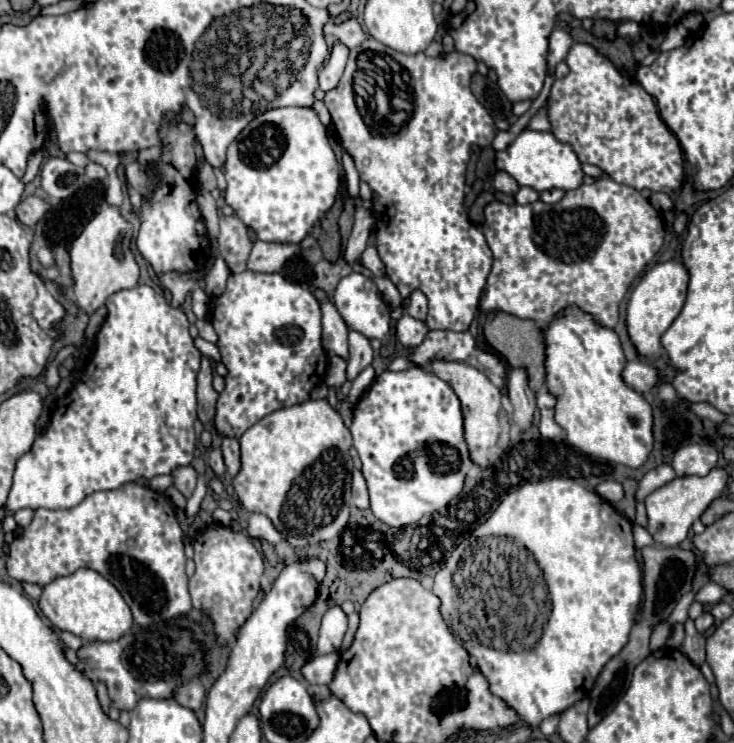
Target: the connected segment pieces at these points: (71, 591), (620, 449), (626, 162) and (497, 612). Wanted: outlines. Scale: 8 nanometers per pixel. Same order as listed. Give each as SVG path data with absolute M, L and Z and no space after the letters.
M79 568L77 572L69 576L61 576L45 584L43 594L39 598L39 608L53 626L67 630L87 642L117 640L133 624L131 610L125 604L119 590L109 580L105 580L99 572L91 568Z
M567 306L555 314L553 320L541 328L541 332L545 338L545 384L557 398L555 422L565 430L567 440L585 454L639 468L653 448L653 416L649 402L639 392L629 388L621 376L627 360L617 332L601 326L589 312L575 306Z
M573 44L565 62L571 72L563 80L553 82L549 100L551 132L557 136L557 140L571 144L581 162L599 166L619 184L627 184L635 190L647 188L651 192L665 194L677 190L685 180L683 150L675 134L669 132L667 124L661 120L655 100L639 84L633 84L631 80L621 76L617 68L589 44Z
M556 476L549 478L541 478L537 482L525 482L518 488L508 492L501 499L501 504L497 506L497 510L483 522L479 524L479 528L473 530L473 534L463 540L455 550L453 556L449 558L449 562L435 574L433 580L433 592L435 596L441 600L439 610L443 612L443 618L449 624L449 630L453 632L455 640L459 644L463 644L463 648L469 652L469 656L473 656L477 668L483 672L483 676L489 682L489 688L495 696L499 696L509 708L515 708L515 712L519 712L519 718L527 724L537 726L541 720L553 716L553 714L561 714L563 710L567 710L571 704L579 702L581 698L585 698L589 694L589 690L593 688L595 678L599 676L601 668L615 656L621 652L621 648L627 644L629 640L629 630L635 624L637 612L639 612L639 604L641 604L641 596L643 596L643 586L641 586L641 567L635 560L635 546L633 546L633 526L631 520L625 518L623 514L615 512L615 508L603 500L593 488L581 486L577 480L568 476Z

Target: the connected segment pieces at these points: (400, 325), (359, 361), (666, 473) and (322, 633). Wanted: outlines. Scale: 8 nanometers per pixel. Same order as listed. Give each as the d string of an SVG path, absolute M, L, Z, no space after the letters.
M403 314L397 322L397 328L395 328L395 336L397 340L403 344L403 346L409 346L409 348L415 348L423 342L427 334L427 326L425 322L419 322L415 318L411 318L409 314Z
M349 332L349 358L347 358L347 380L353 382L359 372L363 372L373 360L373 350L369 338L359 332Z
M663 464L663 466L657 466L657 468L649 470L649 472L647 472L647 474L639 480L639 486L637 486L637 492L635 492L636 515L634 523L637 524L637 526L640 525L644 528L647 526L645 498L647 498L653 490L657 490L659 486L663 486L663 484L671 482L673 478L675 478L673 468Z
M333 606L325 612L321 628L319 628L319 640L317 640L317 652L327 654L335 652L341 646L343 634L347 630L347 616L339 606Z

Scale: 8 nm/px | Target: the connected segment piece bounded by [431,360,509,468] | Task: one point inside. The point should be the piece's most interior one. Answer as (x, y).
(485, 423)

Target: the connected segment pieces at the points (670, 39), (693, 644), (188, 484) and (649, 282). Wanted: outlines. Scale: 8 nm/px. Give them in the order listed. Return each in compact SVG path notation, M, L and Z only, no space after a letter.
M677 24L677 26L673 26L673 28L669 30L667 38L663 40L663 44L661 44L659 48L661 48L663 52L665 52L665 50L673 50L673 48L677 48L677 46L683 44L685 36L687 36L687 28L685 28L683 24Z
M687 618L685 622L685 640L681 652L685 652L695 666L701 666L705 662L705 636L695 630L691 618Z
M183 466L183 468L177 468L173 472L173 480L175 480L175 486L183 492L185 498L189 498L195 490L195 482L197 482L197 474L191 466Z
M669 260L663 264L651 266L633 286L629 304L627 304L627 332L639 356L647 360L653 360L659 356L661 336L683 308L685 294L687 294L687 282L689 282L689 274L685 266L681 264L681 260Z

